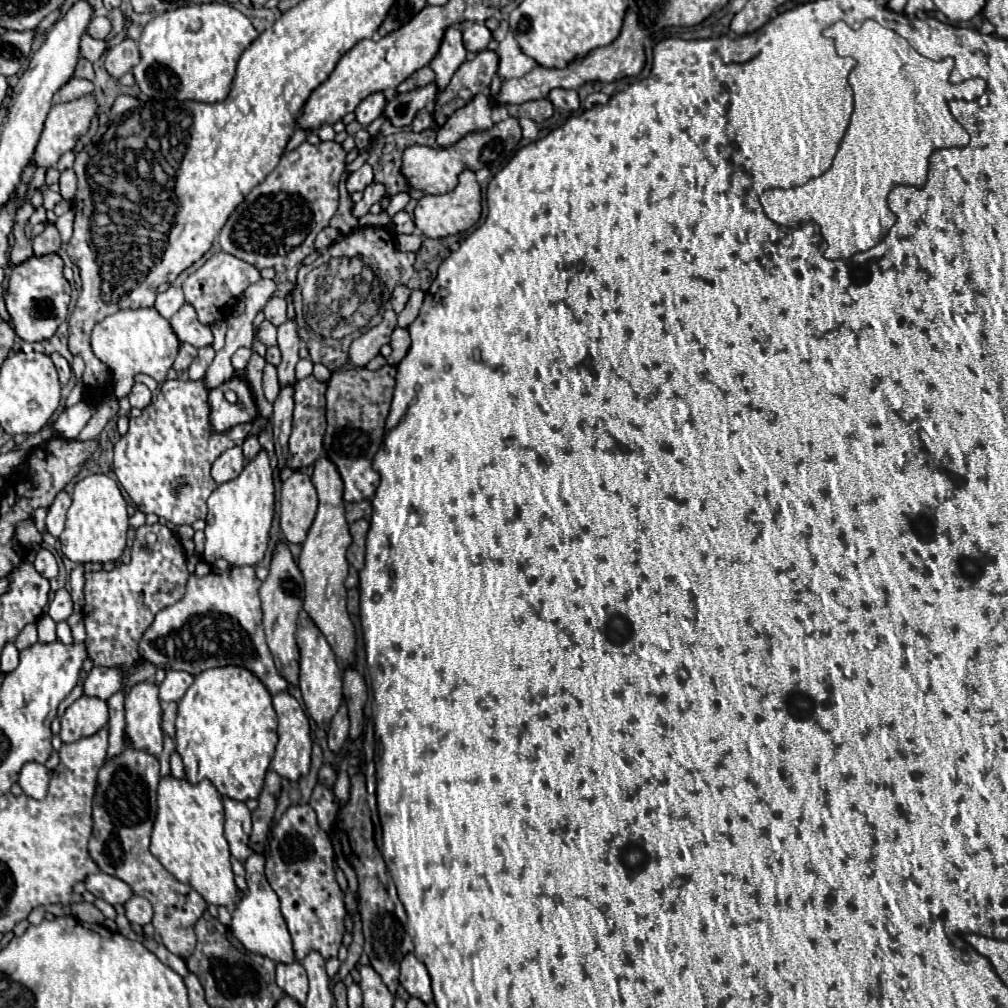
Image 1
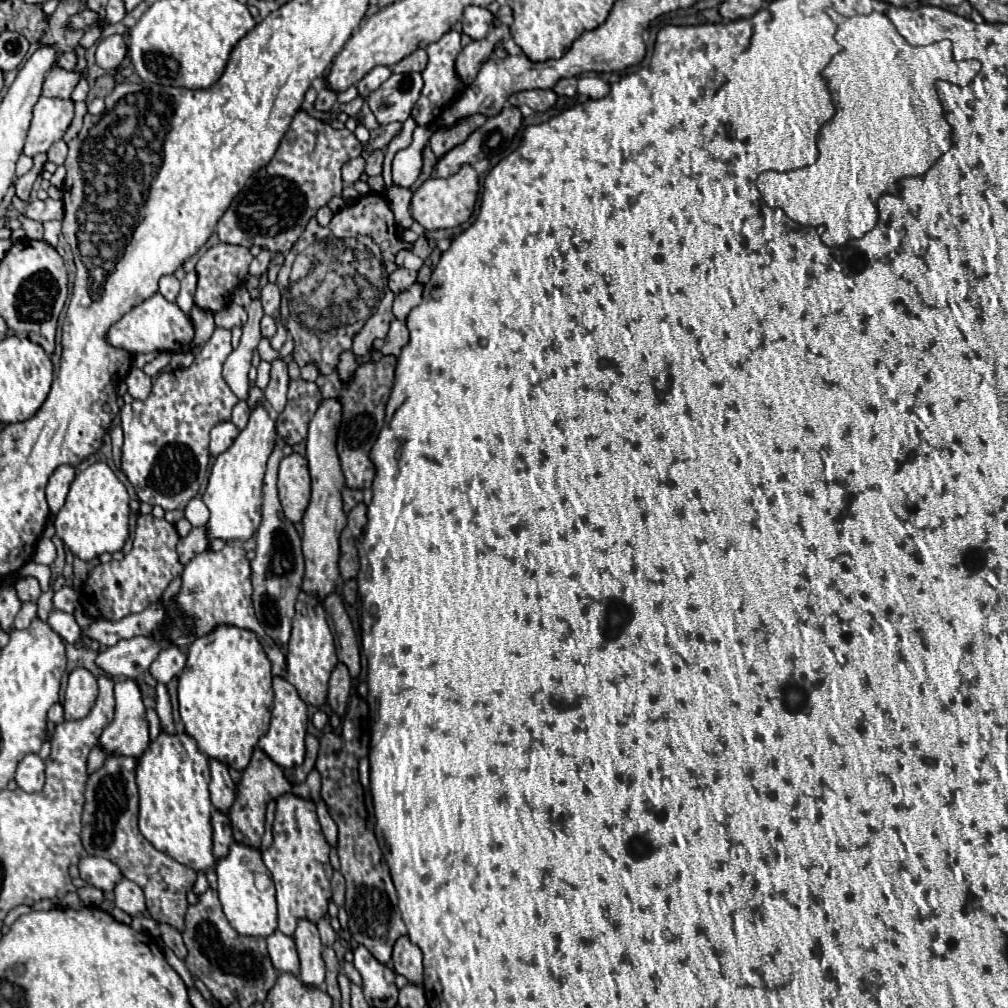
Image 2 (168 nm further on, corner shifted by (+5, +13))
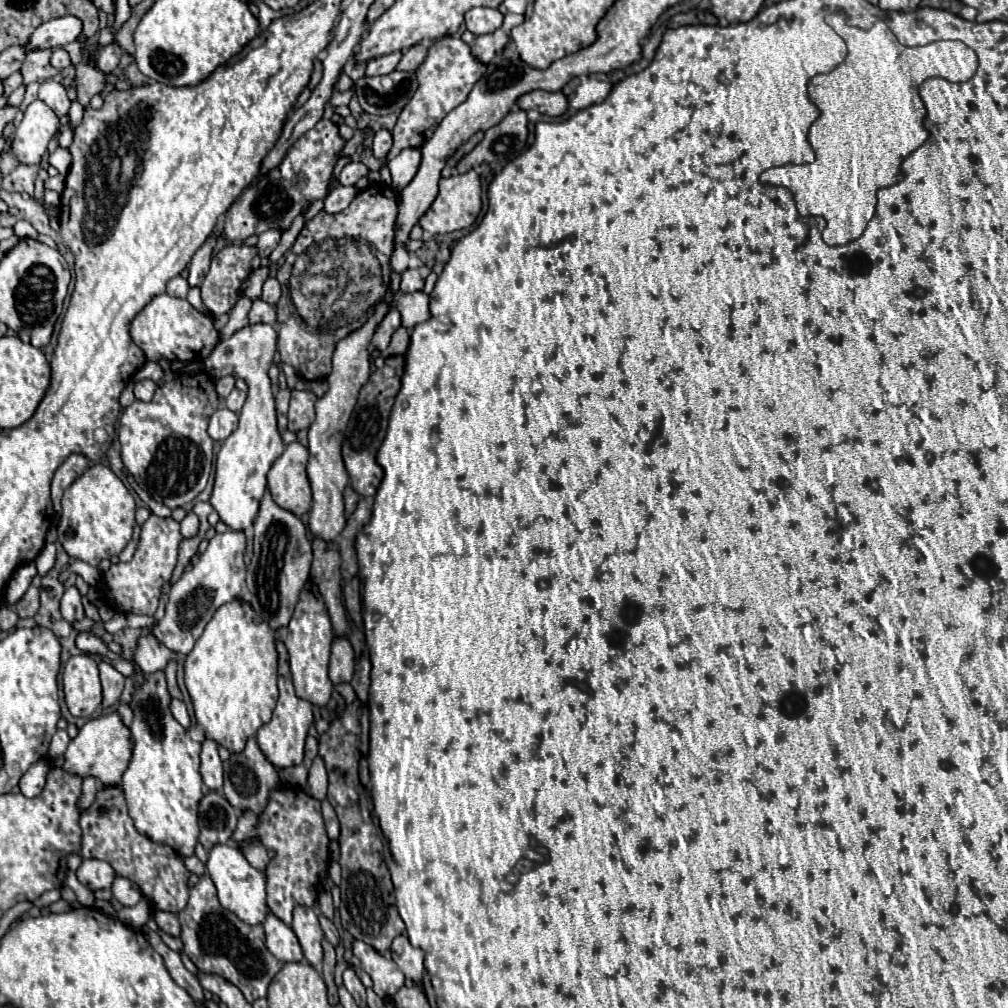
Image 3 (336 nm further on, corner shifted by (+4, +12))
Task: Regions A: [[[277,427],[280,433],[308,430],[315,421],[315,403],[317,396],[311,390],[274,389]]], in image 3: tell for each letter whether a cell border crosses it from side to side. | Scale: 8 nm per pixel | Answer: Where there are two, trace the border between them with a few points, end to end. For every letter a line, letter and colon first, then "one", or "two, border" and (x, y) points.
A: two, border (291, 390), (286, 413), (287, 428)

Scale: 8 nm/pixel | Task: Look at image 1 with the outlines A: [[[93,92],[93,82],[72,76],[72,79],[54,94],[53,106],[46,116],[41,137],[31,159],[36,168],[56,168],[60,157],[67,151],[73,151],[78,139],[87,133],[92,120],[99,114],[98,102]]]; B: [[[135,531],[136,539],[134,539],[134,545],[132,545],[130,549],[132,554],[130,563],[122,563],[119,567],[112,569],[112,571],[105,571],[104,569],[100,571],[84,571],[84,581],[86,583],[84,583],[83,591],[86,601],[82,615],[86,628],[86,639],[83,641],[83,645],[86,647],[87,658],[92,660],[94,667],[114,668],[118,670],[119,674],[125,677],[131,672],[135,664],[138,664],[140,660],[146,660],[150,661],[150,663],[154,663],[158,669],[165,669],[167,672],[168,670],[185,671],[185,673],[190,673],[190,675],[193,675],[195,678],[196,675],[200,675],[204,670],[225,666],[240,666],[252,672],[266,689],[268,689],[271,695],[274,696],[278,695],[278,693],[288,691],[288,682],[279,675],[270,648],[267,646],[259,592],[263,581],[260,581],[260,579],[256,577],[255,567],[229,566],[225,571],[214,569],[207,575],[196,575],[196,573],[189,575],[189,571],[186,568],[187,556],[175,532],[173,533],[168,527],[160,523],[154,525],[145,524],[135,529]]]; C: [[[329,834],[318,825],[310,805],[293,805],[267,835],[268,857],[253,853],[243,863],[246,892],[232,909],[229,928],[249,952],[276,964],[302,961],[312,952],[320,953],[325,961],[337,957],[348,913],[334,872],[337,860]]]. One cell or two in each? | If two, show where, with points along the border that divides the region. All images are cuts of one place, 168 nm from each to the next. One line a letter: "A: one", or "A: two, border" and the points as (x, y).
A: two, border (92, 93), (83, 94), (73, 100), (53, 104)
B: two, border (189, 575), (183, 596), (162, 608), (141, 635), (138, 644), (138, 653), (141, 659)
C: two, border (265, 857), (264, 875), (279, 901), (281, 915), (287, 925), (296, 959)

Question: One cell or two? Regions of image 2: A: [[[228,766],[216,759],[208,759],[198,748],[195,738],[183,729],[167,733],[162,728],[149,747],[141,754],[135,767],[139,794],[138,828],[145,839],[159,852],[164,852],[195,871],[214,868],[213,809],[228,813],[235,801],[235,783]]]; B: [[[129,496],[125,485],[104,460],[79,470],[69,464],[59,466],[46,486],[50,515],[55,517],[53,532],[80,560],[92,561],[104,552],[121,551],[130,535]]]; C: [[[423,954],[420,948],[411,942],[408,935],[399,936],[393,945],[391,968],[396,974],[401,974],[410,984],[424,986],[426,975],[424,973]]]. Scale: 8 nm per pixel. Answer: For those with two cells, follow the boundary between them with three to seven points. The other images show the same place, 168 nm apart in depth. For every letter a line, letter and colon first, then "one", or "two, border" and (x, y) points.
A: two, border (210, 759), (208, 762), (210, 773), (208, 793), (214, 808)
B: two, border (77, 469), (66, 493), (64, 503), (55, 515)
C: one

